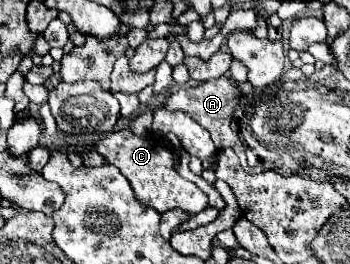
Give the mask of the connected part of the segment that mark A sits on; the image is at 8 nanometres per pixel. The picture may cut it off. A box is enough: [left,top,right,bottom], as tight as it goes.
[167,78,255,172]

